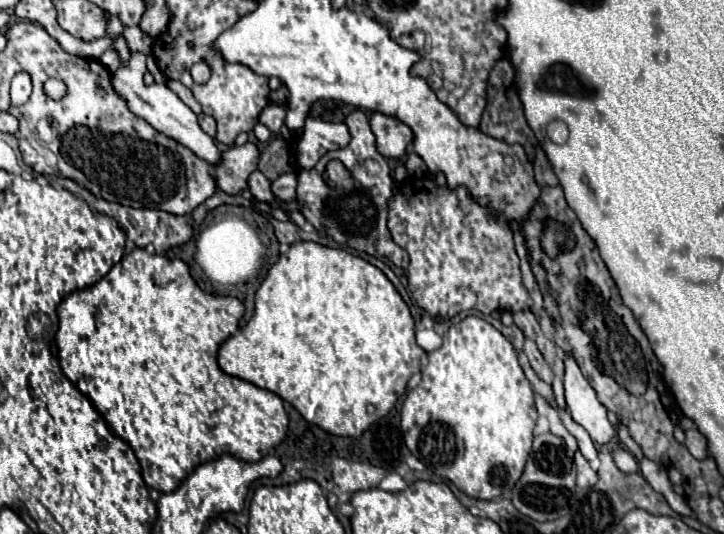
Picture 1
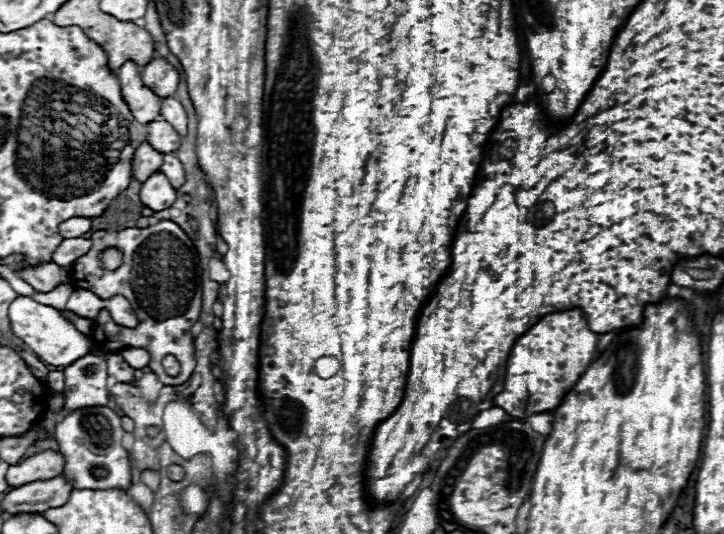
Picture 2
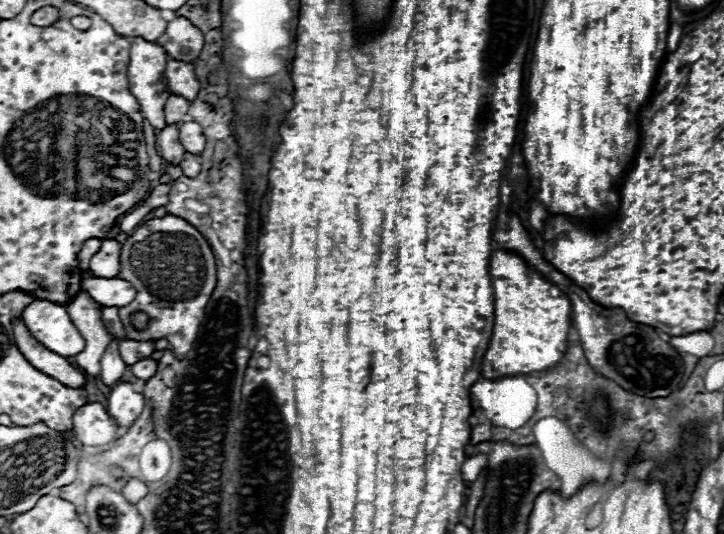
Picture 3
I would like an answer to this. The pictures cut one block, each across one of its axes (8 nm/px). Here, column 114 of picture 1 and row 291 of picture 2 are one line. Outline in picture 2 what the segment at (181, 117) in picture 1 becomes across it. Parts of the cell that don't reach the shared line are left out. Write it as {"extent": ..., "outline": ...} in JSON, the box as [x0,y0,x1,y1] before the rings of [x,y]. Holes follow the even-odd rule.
{"extent":[66,288,104,320],"outline":[[[72,288],[72,294],[70,294],[68,304],[66,304],[66,310],[72,310],[78,316],[84,316],[90,320],[94,320],[102,308],[104,308],[102,298],[98,298],[90,290],[78,290],[78,288]]]}

